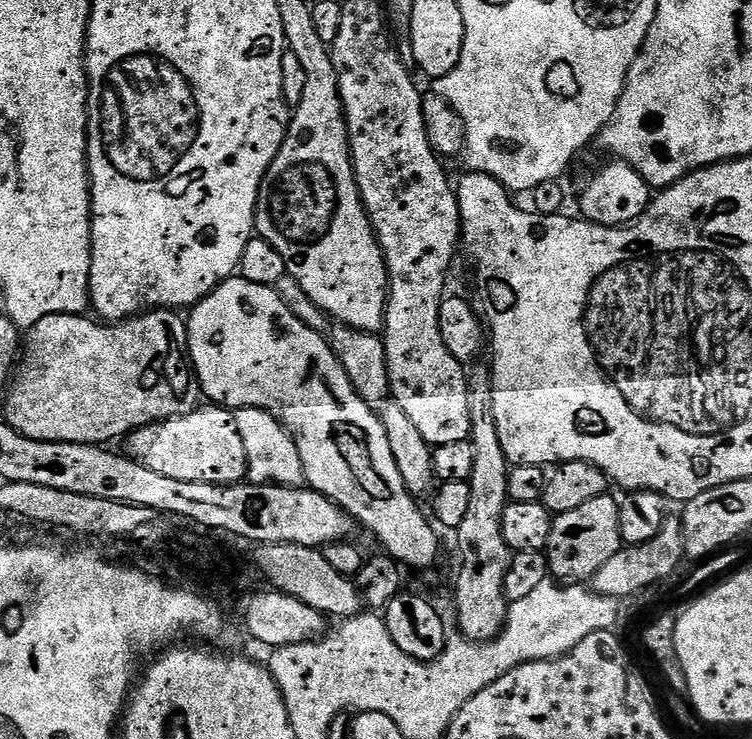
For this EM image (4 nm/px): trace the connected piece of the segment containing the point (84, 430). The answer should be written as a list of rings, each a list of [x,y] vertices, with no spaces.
[[[149,310],[119,322],[97,322],[86,317],[54,314],[27,329],[22,359],[4,400],[3,419],[15,432],[46,442],[104,446],[107,440],[127,437],[133,428],[185,416],[197,407],[198,381],[188,359],[188,325],[183,315],[172,310]]]

